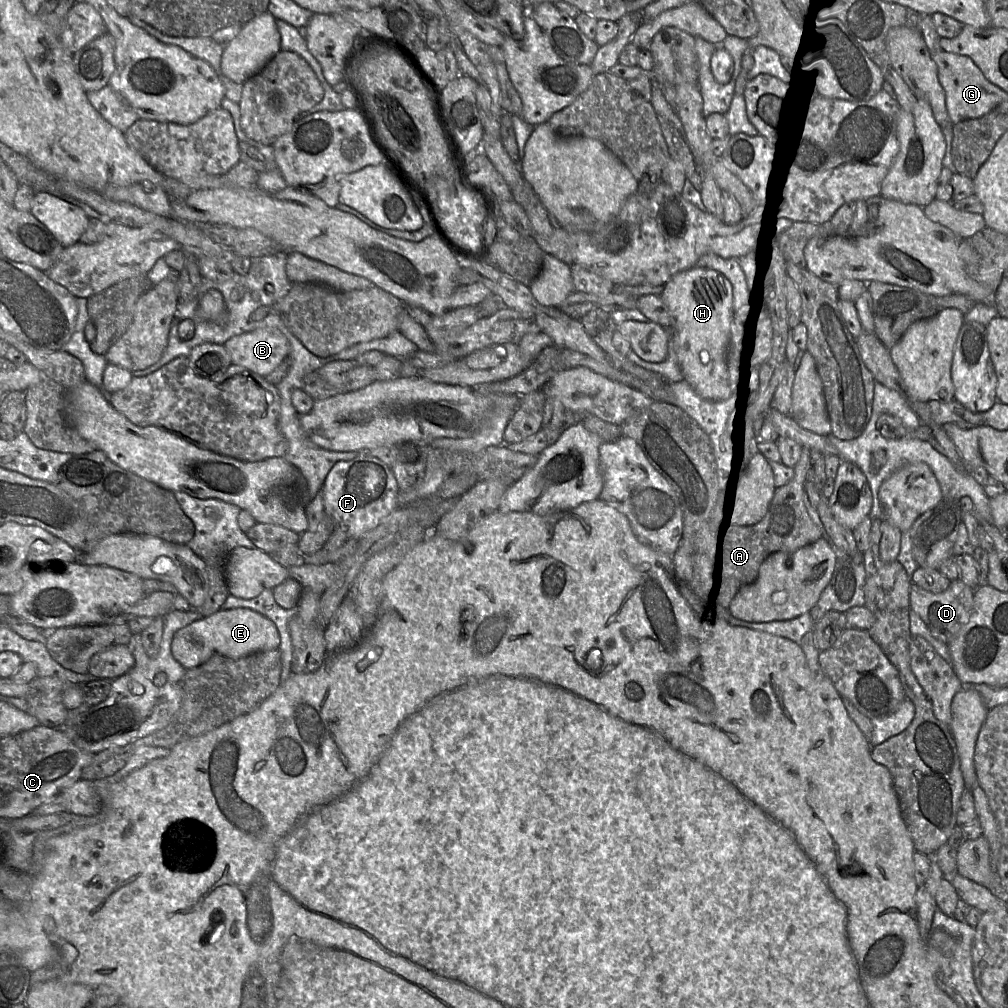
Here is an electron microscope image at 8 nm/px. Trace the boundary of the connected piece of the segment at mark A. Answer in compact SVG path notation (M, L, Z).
M805 448L800 461L793 467L795 475L786 485L777 487L765 517L751 527L728 523L715 533L710 544L712 579L717 602L728 610L738 592L753 583L762 563L775 552L793 552L822 538L805 506L803 495L806 477L813 468L810 450Z

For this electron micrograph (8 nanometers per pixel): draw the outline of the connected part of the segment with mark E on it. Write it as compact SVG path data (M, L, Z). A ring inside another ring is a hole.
M237 608L221 609L209 617L199 619L179 629L173 635L171 650L173 657L185 669L190 670L213 656L238 659L255 652L278 649L279 645L279 632L271 620L250 609Z

